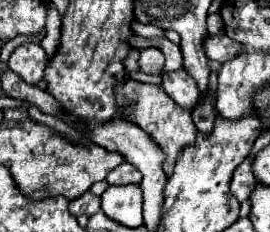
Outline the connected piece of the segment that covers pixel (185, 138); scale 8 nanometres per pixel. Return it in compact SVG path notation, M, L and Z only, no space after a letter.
M126 79L124 83L120 83L116 87L116 99L118 99L120 107L136 103L136 109L134 109L132 115L128 115L128 119L134 121L138 127L142 127L160 145L160 149L166 153L164 173L166 173L166 177L170 177L180 151L188 145L194 145L196 135L198 135L196 125L192 123L190 111L176 107L176 103L172 103L172 99L160 87L150 85L150 83L140 83L140 81L134 81L134 79Z

